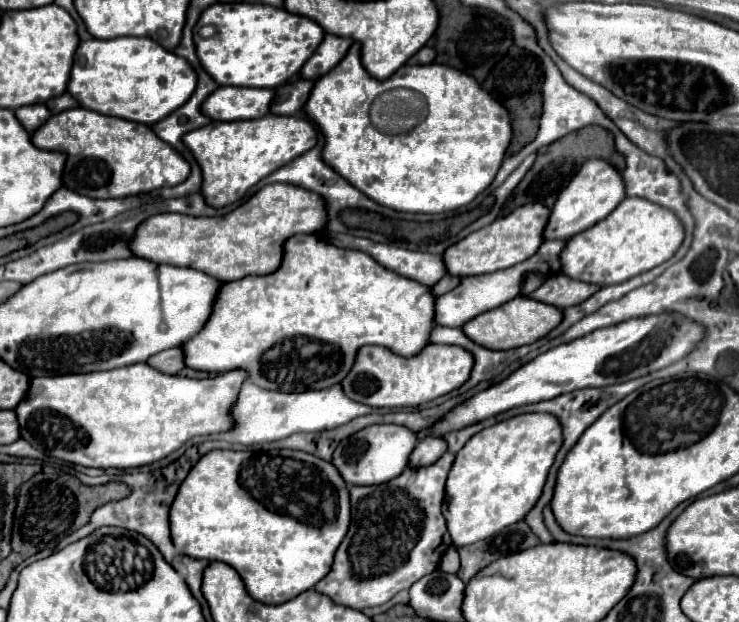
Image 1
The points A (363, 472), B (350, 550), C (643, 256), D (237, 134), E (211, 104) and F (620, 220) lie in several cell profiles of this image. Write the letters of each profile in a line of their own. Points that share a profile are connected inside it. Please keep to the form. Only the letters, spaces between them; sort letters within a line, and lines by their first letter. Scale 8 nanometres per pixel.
A
B
C F
D
E

